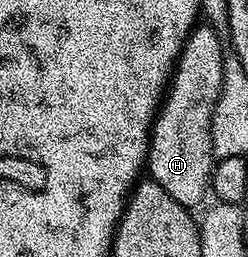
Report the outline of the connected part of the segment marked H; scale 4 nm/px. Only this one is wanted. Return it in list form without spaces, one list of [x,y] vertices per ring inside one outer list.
[[[207,23],[197,24],[188,41],[184,44],[184,50],[176,61],[176,68],[172,74],[172,80],[160,102],[156,119],[152,123],[152,131],[148,134],[148,160],[146,173],[151,180],[162,186],[172,199],[182,203],[184,208],[192,209],[198,204],[204,193],[209,190],[214,158],[212,155],[212,112],[216,106],[218,95],[222,91],[224,82],[224,59],[226,49],[220,46],[221,34]]]

